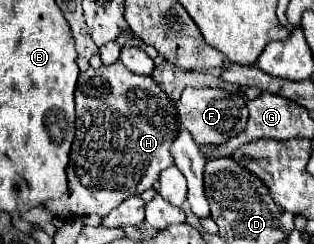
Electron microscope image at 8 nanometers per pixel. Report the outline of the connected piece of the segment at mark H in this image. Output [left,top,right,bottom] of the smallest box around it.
[45,62,177,218]

